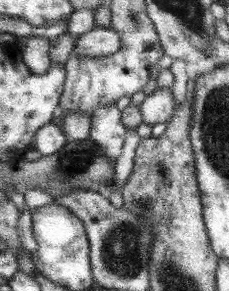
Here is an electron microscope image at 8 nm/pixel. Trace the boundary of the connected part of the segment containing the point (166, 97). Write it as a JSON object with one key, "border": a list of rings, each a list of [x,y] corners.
{"border":[[[171,87],[157,88],[139,106],[144,123],[151,126],[167,123],[176,113],[176,98]]]}

